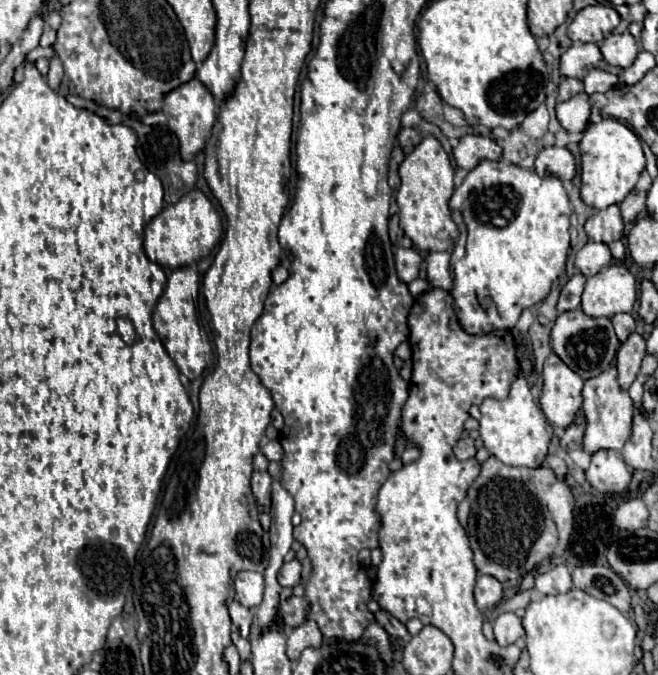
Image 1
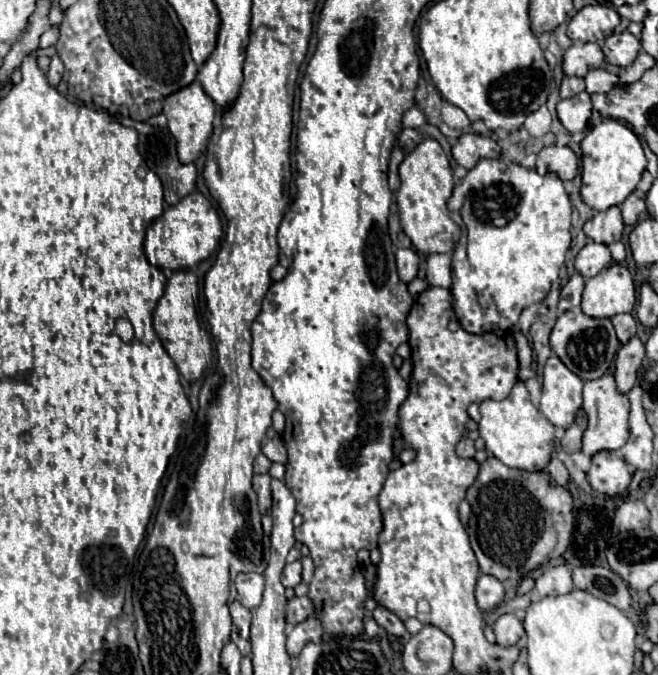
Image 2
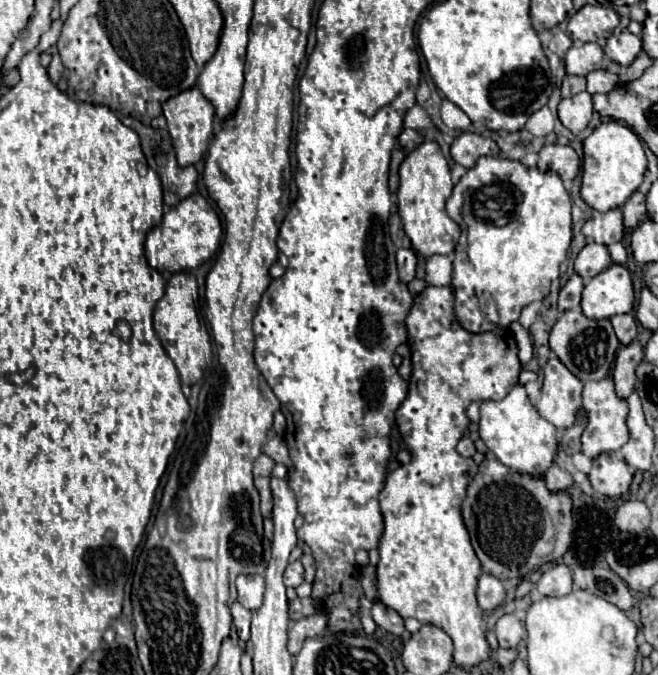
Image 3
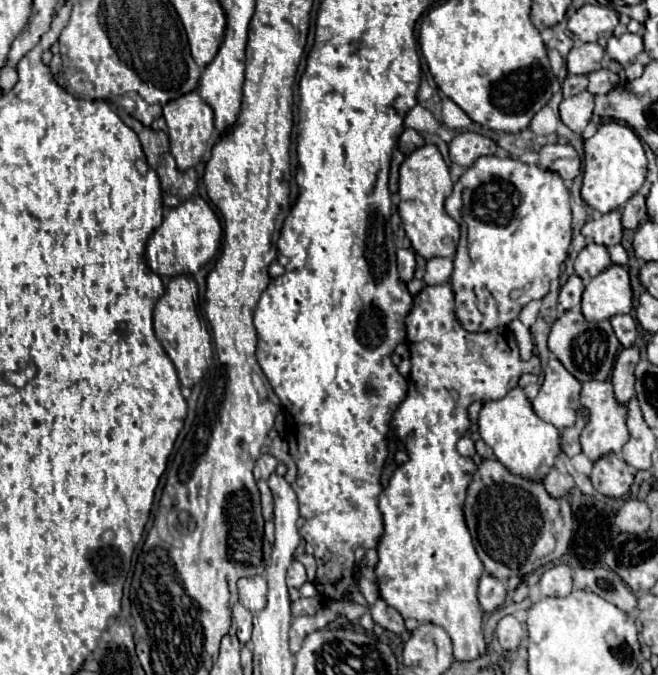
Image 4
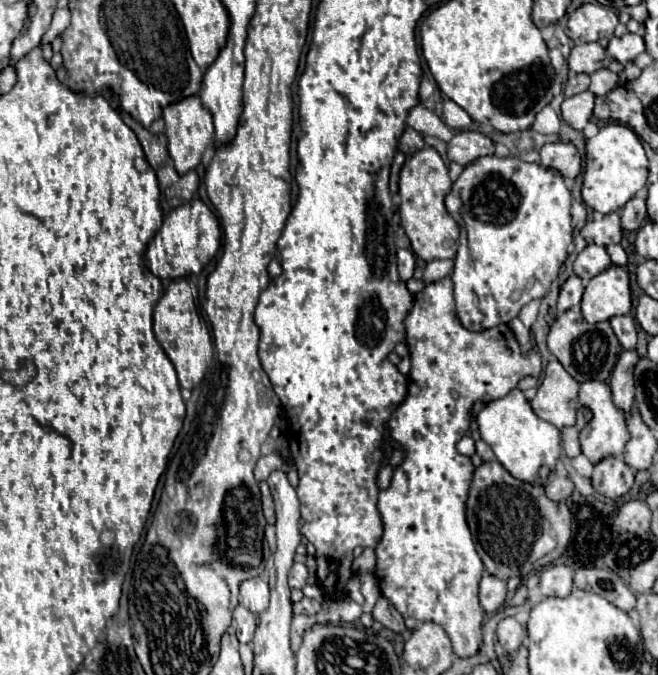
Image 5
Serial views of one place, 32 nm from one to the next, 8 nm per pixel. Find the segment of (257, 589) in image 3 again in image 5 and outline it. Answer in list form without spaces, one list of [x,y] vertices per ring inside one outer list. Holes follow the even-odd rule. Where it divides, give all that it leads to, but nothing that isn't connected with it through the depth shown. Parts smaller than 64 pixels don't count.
[[[260,576],[244,580],[240,584],[240,604],[246,606],[254,614],[260,614],[264,608],[268,608],[268,584],[266,584],[266,580]]]

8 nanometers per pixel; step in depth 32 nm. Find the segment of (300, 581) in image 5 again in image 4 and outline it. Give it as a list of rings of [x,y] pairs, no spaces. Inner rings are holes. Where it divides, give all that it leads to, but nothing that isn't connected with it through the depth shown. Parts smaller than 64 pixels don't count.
[[[294,560],[294,562],[292,562],[292,566],[288,568],[286,584],[288,584],[288,586],[292,586],[292,588],[300,588],[304,582],[306,582],[306,570],[304,570],[302,562]]]

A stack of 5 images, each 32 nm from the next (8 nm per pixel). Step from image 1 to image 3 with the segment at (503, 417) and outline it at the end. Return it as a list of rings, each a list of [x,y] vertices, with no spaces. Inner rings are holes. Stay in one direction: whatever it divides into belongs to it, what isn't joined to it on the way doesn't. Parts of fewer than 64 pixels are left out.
[[[516,384],[500,402],[486,400],[480,404],[480,438],[484,440],[488,450],[494,452],[494,456],[508,468],[538,476],[544,476],[544,472],[552,464],[558,442],[556,428],[538,414],[538,410],[528,400],[522,384]]]

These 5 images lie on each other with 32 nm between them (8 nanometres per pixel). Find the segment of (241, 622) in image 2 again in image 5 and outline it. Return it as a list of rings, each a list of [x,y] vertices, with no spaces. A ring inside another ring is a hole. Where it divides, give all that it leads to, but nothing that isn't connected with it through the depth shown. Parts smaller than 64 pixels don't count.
[[[238,604],[234,608],[234,620],[236,620],[236,636],[240,640],[240,644],[246,644],[252,640],[252,632],[256,628],[256,616],[246,610],[242,604]]]

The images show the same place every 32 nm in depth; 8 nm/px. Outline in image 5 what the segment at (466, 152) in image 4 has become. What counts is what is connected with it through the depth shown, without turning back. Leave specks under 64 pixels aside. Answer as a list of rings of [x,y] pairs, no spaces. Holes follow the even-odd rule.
[[[458,132],[448,142],[448,158],[460,166],[468,166],[486,154],[494,154],[494,144],[480,132]]]

